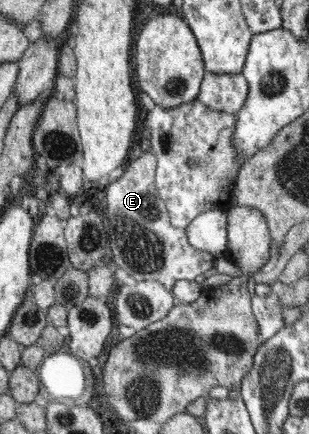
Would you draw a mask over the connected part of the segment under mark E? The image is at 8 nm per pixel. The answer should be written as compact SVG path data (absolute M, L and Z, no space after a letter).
M146 152L128 164L122 180L104 188L107 202L105 224L114 264L129 272L137 281L156 281L172 292L176 280L195 281L196 276L204 276L213 267L215 257L194 248L185 229L172 226L168 209L154 184L156 166L156 156Z

